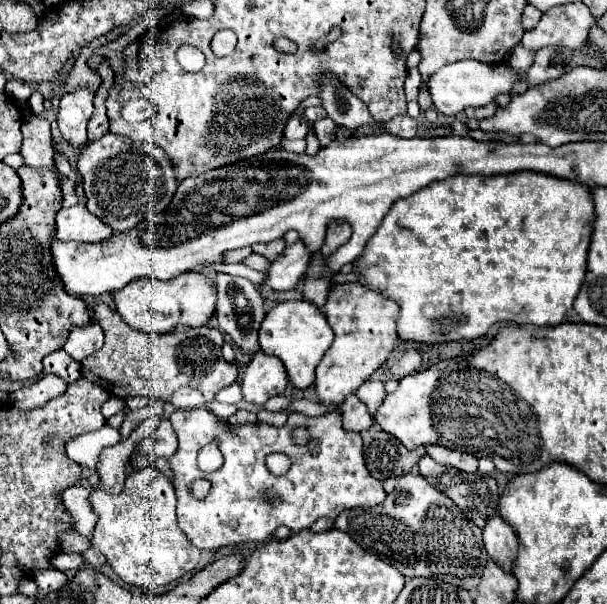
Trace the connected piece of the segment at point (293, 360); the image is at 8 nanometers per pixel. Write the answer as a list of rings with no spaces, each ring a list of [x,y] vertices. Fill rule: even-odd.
[[[285,300],[273,306],[259,328],[259,346],[267,354],[275,354],[283,360],[287,376],[293,386],[307,388],[315,380],[315,368],[323,358],[325,350],[333,342],[333,330],[325,314],[309,300]]]

